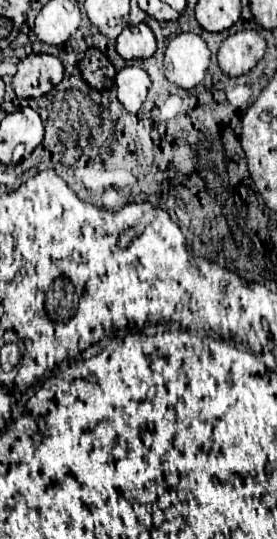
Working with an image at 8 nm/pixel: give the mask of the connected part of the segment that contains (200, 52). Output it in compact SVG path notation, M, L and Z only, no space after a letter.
M192 32L178 34L166 48L164 74L168 82L190 90L204 80L208 64L210 50L206 42Z

